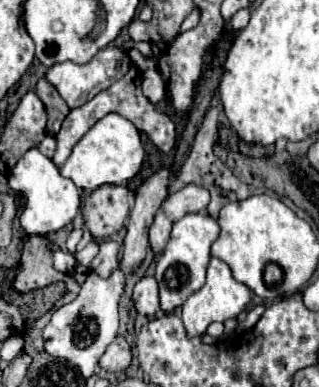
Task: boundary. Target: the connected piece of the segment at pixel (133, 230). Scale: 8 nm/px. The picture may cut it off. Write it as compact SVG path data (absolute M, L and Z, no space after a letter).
M160 169L158 173L148 177L136 193L136 203L130 211L130 219L126 227L128 233L126 233L124 247L122 247L122 259L118 265L126 273L132 273L134 269L138 269L146 257L148 229L152 225L152 219L158 207L168 195L168 181L170 181L170 171Z

